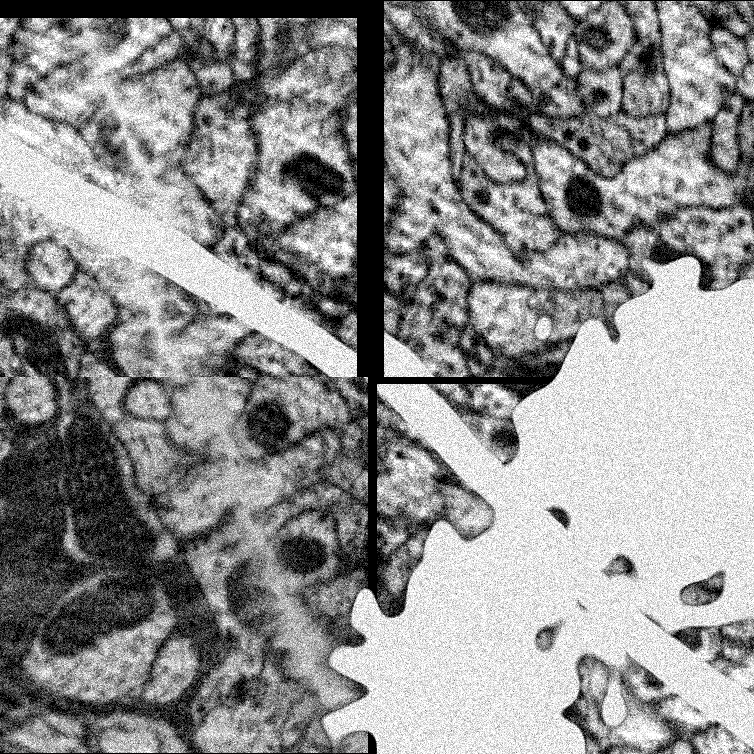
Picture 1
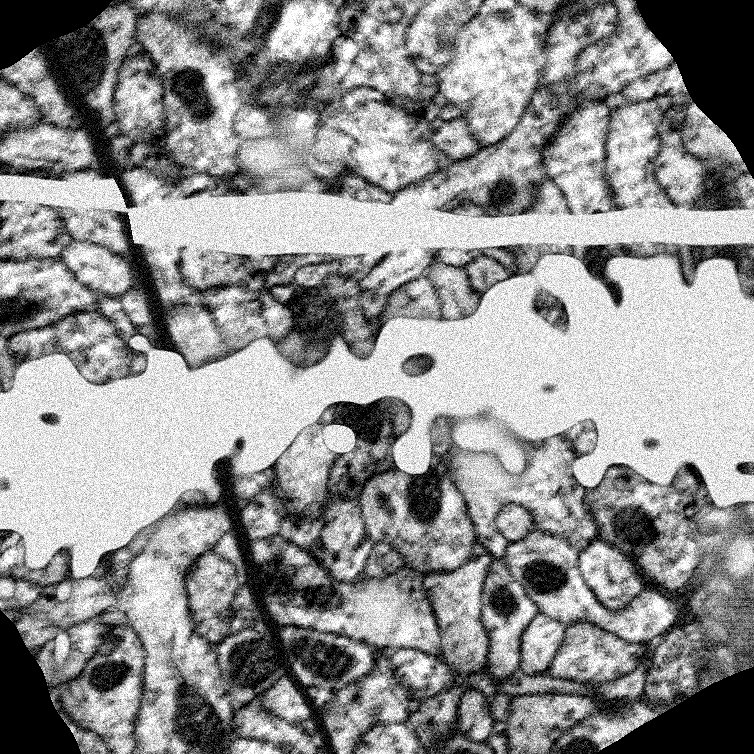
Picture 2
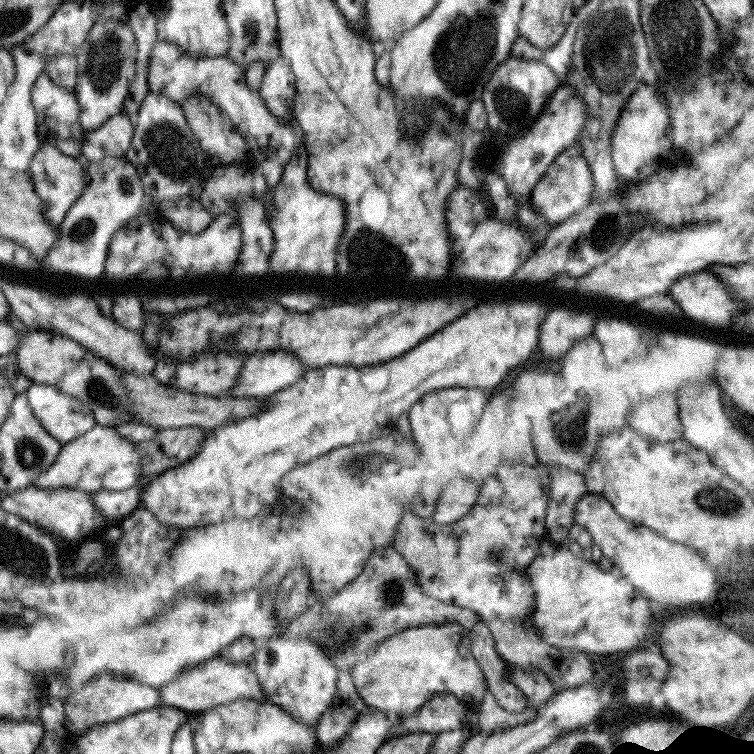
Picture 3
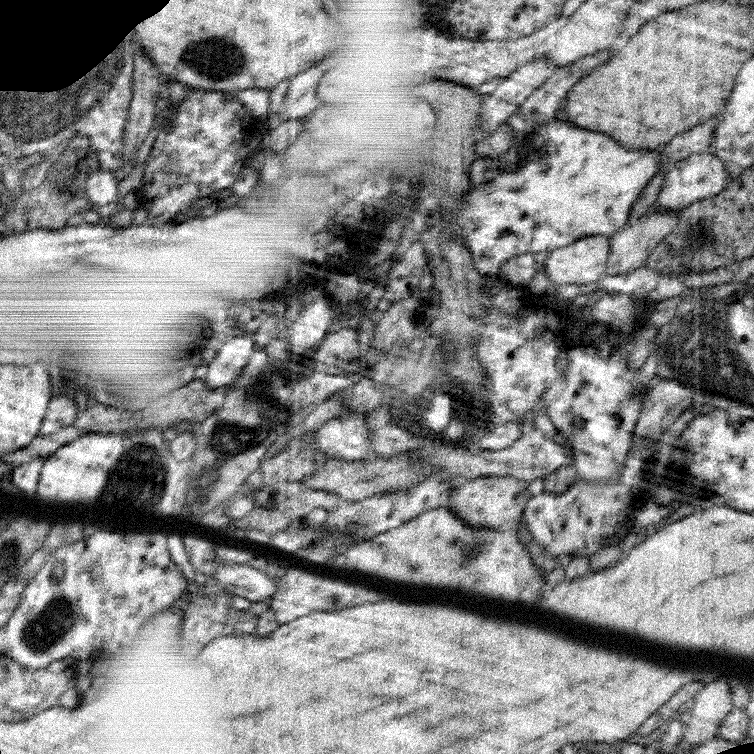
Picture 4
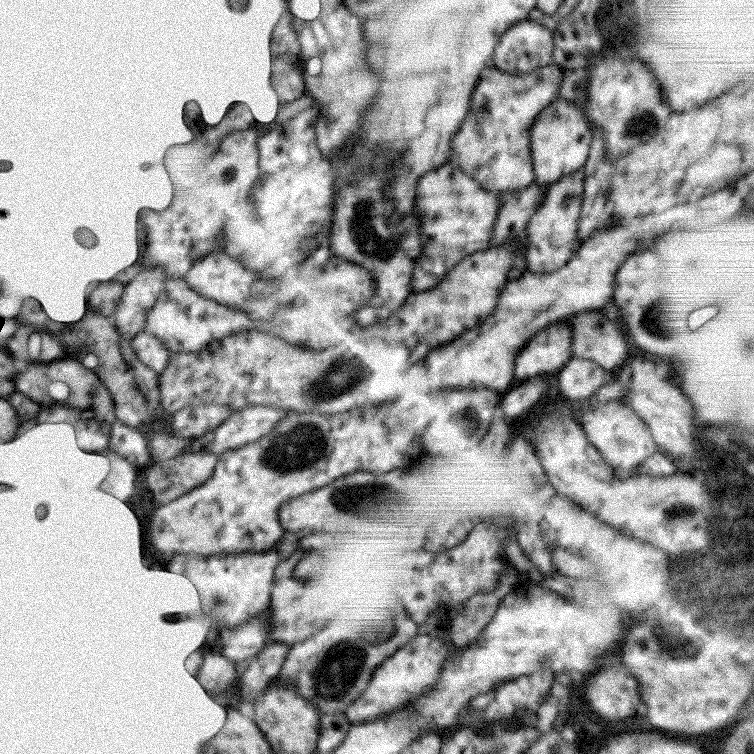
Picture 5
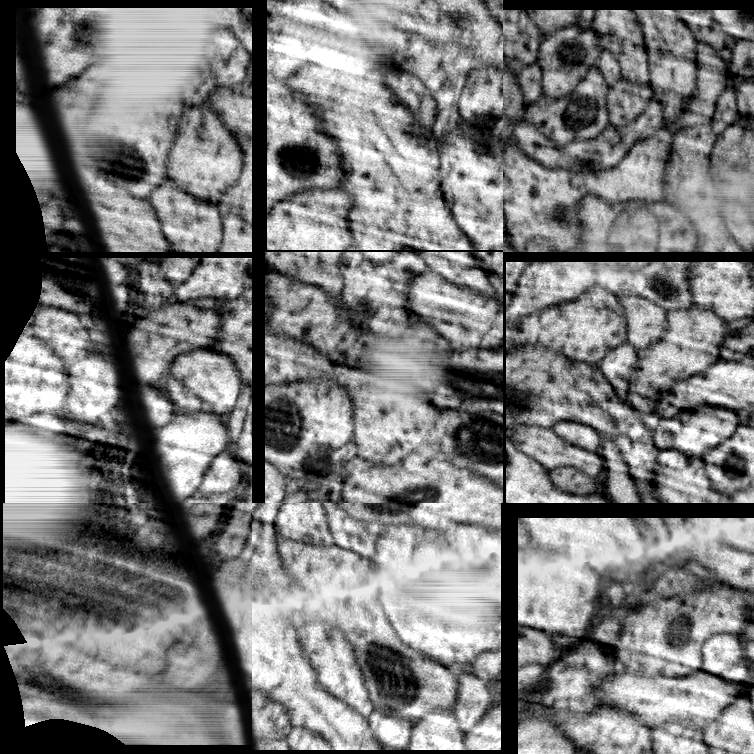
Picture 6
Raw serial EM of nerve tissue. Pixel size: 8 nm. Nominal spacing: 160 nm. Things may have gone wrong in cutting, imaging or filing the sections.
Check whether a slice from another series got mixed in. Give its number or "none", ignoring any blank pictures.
4

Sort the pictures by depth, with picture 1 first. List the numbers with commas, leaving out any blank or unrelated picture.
1, 6, 5, 3, 2

